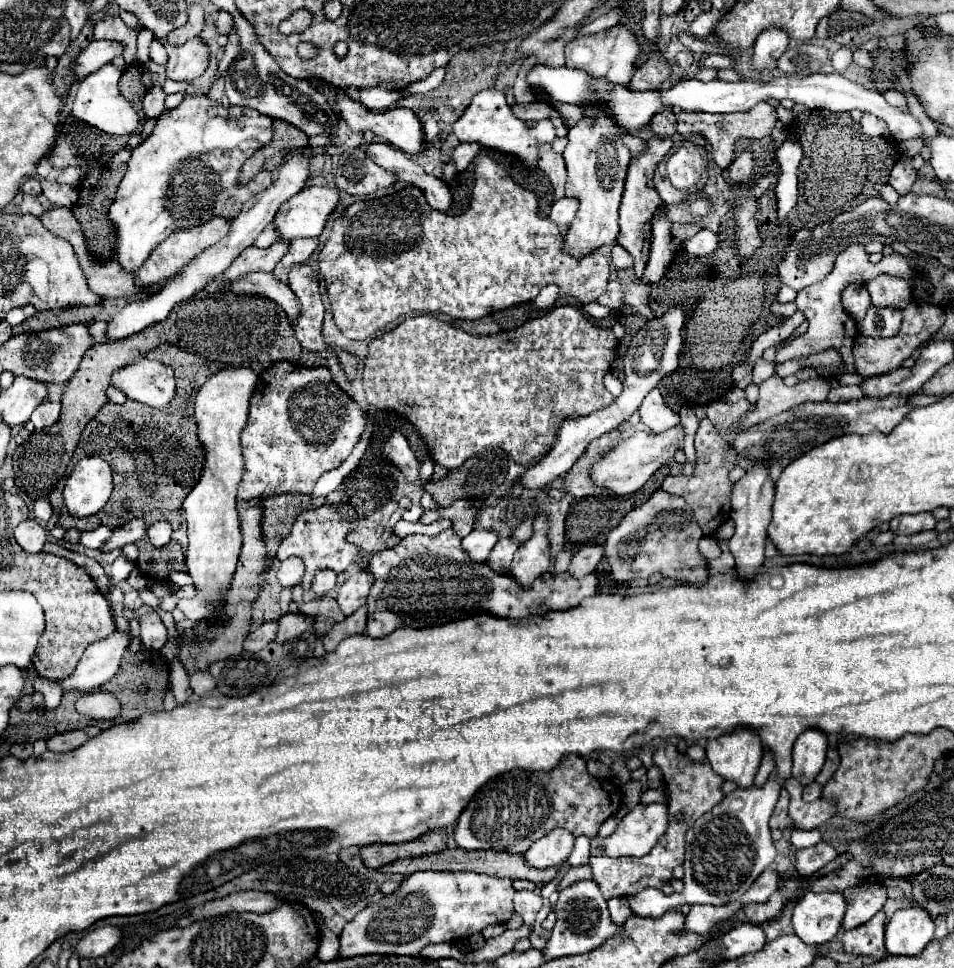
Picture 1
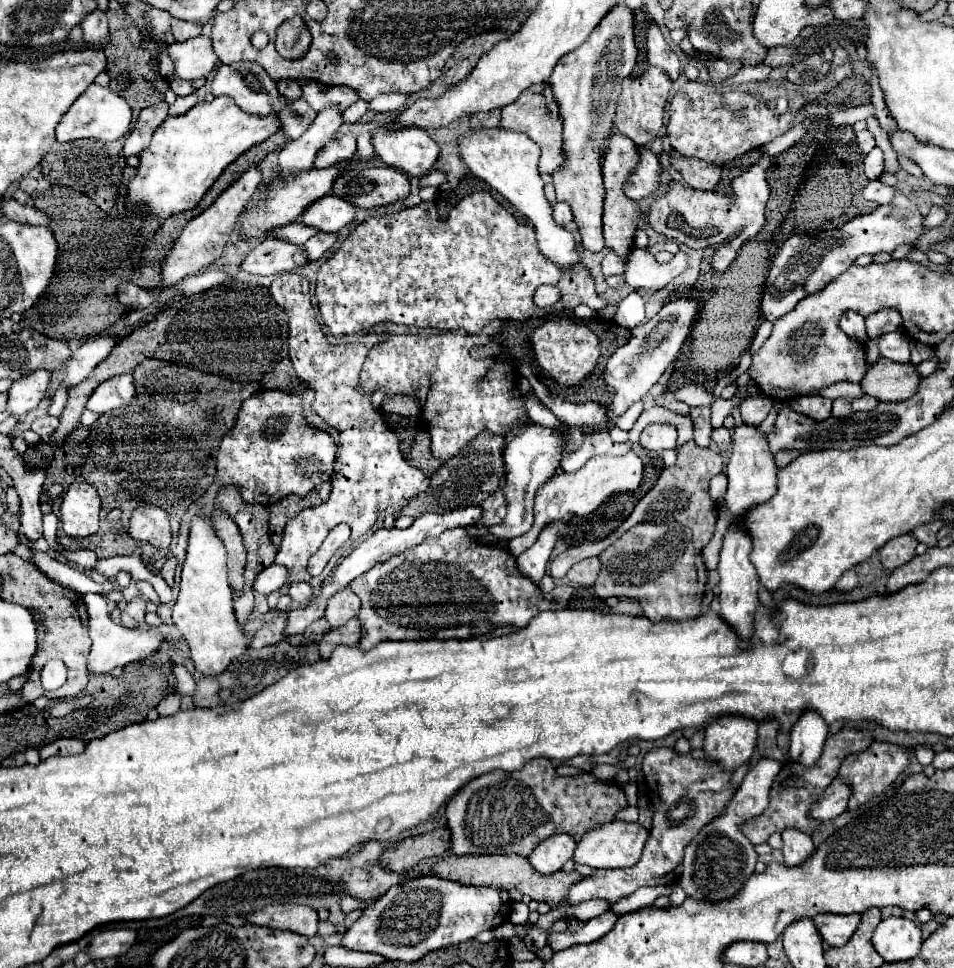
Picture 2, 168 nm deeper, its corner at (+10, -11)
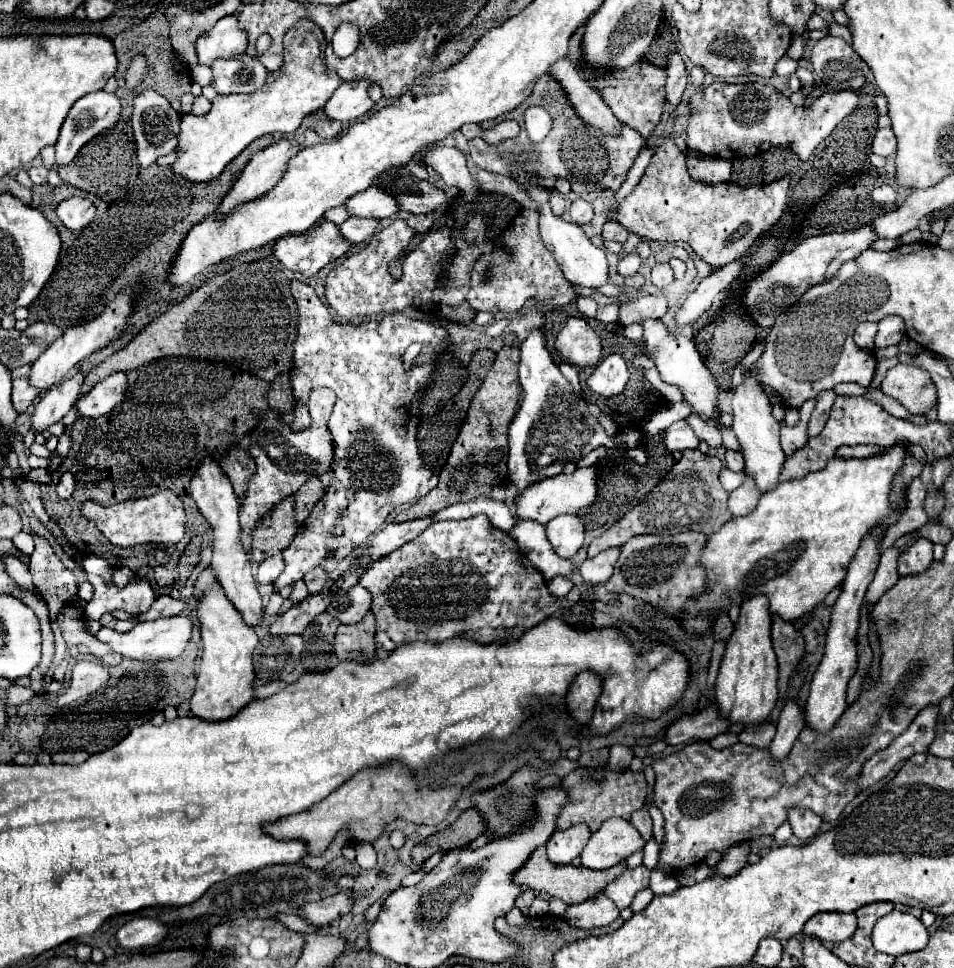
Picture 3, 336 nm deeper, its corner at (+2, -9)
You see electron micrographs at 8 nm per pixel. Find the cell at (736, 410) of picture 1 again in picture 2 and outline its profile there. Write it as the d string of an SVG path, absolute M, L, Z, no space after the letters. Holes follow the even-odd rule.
M714 428L712 430L712 442L716 442L720 446L720 450L726 450L732 442L732 430L730 428Z

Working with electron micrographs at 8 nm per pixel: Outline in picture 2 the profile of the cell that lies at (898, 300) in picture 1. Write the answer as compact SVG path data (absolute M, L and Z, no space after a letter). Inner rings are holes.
M892 308L878 310L876 314L870 314L866 318L866 330L868 330L870 338L876 338L884 332L892 332L898 328L900 328L900 312L892 310Z

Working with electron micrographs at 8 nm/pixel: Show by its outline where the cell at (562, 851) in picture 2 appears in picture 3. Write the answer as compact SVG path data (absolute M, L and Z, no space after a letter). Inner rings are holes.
M576 824L566 830L556 830L546 844L548 858L556 864L570 864L576 856L580 856L590 836L592 832L586 824Z

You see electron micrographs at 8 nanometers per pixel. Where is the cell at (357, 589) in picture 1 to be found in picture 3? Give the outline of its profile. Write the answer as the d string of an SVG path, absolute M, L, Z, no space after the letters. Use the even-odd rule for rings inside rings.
M360 584L348 588L344 594L336 594L328 606L328 612L342 624L356 624L362 620L372 606L372 596Z

